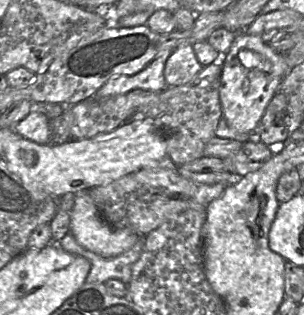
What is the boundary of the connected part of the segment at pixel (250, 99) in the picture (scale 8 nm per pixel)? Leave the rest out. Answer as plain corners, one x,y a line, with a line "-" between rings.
245,32
236,33
225,54
220,76
219,98
222,118
227,125
240,133
255,132
269,101
277,93
287,72
284,56
270,48
260,37

